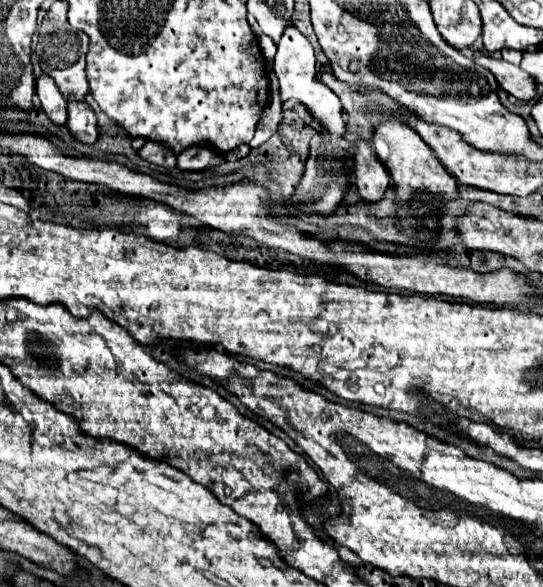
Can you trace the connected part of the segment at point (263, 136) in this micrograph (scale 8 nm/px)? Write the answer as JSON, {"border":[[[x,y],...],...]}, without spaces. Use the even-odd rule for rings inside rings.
{"border":[[[269,72],[269,82],[271,82],[271,98],[269,98],[269,104],[267,104],[265,112],[261,114],[259,124],[257,124],[257,132],[255,132],[255,136],[253,136],[251,144],[249,144],[251,148],[257,148],[265,140],[269,140],[275,134],[275,130],[277,130],[281,118],[283,118],[281,100],[277,96],[277,76],[273,72]]]}

